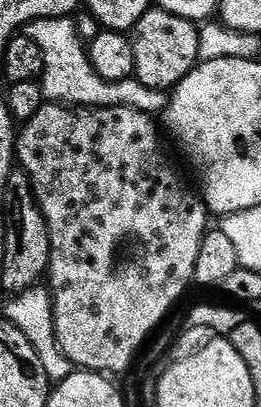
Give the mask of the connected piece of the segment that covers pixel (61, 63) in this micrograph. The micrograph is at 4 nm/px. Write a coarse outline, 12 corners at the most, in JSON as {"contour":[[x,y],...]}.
{"contour":[[71,19],[36,20],[49,101],[163,113],[170,99],[94,70]]}

